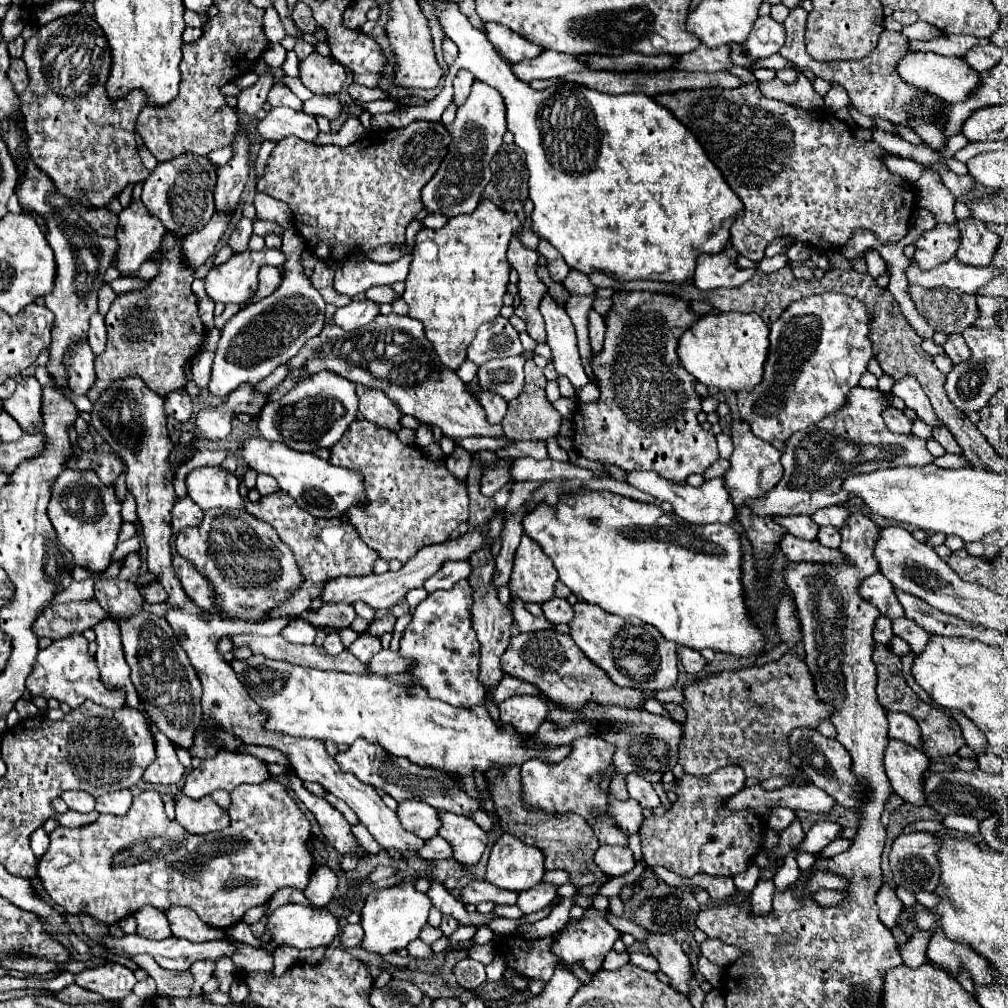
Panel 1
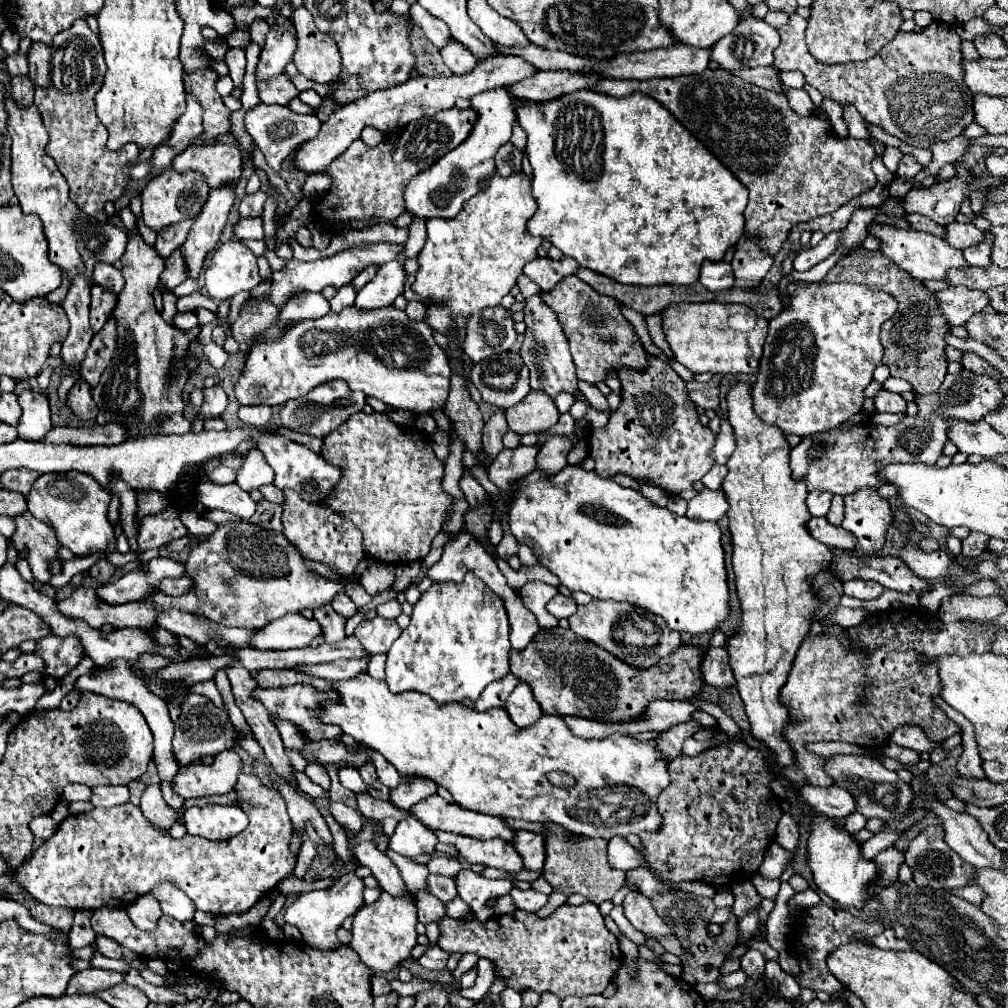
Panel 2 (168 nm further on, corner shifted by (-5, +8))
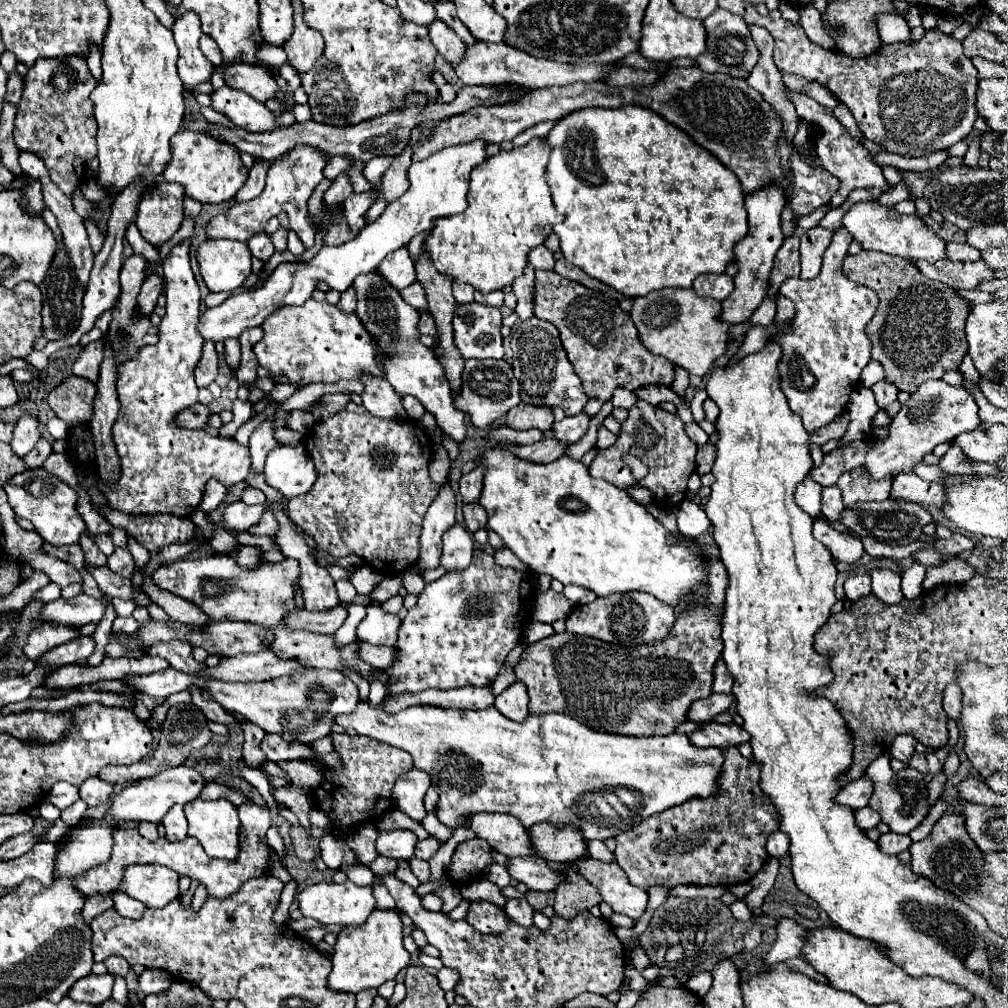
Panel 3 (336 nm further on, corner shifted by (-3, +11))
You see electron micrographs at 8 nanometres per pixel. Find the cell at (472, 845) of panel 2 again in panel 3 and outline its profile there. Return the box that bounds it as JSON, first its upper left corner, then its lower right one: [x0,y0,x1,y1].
[508,856,562,892]

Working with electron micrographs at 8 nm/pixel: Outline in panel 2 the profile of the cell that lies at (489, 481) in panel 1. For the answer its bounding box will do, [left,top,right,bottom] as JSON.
[488,447,538,491]

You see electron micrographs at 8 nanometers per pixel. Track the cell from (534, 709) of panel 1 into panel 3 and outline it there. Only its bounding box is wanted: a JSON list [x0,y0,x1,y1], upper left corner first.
[494,682,530,722]

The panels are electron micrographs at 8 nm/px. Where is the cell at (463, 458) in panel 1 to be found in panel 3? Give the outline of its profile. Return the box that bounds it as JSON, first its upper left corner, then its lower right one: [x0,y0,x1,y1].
[464,502,488,532]

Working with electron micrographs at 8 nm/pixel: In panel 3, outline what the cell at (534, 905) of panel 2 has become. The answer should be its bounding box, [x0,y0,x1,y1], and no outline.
[504,898,532,926]

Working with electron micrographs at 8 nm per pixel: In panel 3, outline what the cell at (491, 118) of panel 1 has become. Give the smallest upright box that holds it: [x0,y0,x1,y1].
[198,140,486,342]

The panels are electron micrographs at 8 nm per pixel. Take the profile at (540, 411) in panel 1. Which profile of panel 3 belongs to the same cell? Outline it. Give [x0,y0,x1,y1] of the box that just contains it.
[506,402,554,430]

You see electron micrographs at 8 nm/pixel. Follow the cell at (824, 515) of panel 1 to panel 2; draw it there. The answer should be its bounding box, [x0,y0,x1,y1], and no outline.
[806,491,832,517]

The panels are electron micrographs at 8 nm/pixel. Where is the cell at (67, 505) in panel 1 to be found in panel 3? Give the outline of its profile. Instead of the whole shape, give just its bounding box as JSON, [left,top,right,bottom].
[4,468,86,546]

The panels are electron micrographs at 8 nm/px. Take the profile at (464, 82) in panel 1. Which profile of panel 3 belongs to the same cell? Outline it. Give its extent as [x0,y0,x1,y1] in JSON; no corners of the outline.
[428,20,466,68]

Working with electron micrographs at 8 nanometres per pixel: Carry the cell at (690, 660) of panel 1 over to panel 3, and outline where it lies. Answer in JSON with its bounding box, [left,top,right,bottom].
[714,658,732,692]

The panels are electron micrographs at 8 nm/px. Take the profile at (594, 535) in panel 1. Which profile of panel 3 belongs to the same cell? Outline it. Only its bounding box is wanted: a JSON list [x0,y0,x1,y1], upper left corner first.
[478,448,708,608]

